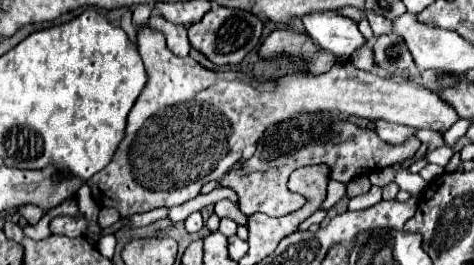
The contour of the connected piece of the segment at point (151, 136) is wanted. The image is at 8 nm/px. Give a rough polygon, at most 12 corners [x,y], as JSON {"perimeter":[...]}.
{"perimeter":[[138,27],[148,83],[88,179],[122,217],[220,181],[268,125],[332,111],[446,131],[412,81],[256,79]]}

